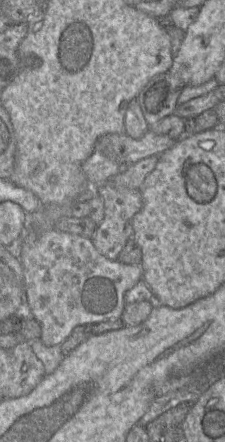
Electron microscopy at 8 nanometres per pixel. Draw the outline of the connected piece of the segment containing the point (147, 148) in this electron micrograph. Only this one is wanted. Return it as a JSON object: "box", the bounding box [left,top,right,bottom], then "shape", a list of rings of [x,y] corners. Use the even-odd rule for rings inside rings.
{"box":[82,130,176,189],"shape":[[[149,130],[142,138],[133,139],[125,134],[109,134],[101,137],[95,146],[93,153],[83,163],[82,170],[90,184],[95,189],[99,185],[111,180],[117,174],[126,171],[130,166],[138,161],[156,155],[160,156],[164,151],[171,148],[176,140],[154,133]],[[107,148],[113,150],[112,154],[107,154]]]}

